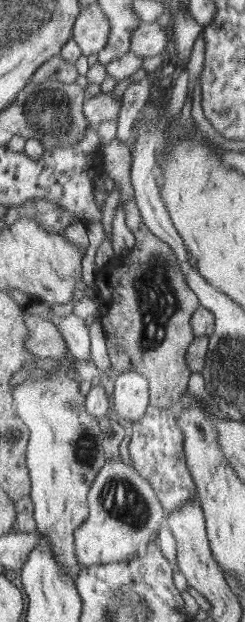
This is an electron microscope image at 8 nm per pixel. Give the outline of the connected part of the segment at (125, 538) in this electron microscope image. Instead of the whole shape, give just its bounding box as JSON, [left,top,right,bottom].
[74,459,166,566]

